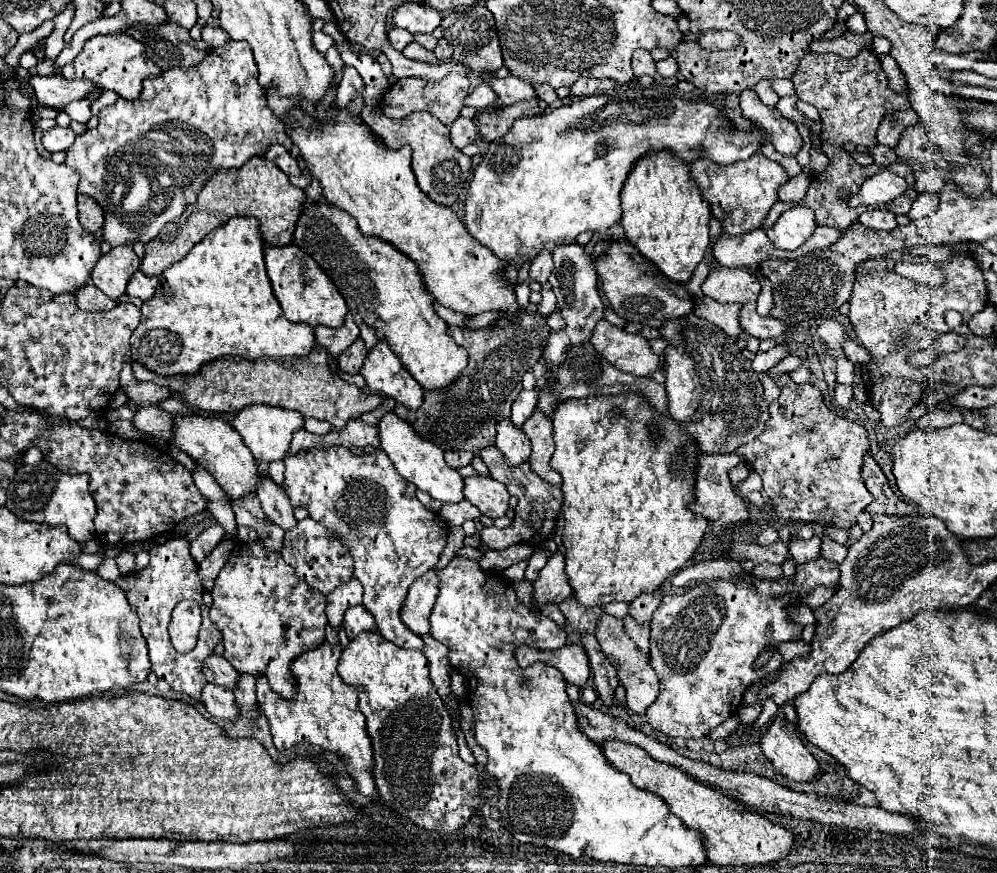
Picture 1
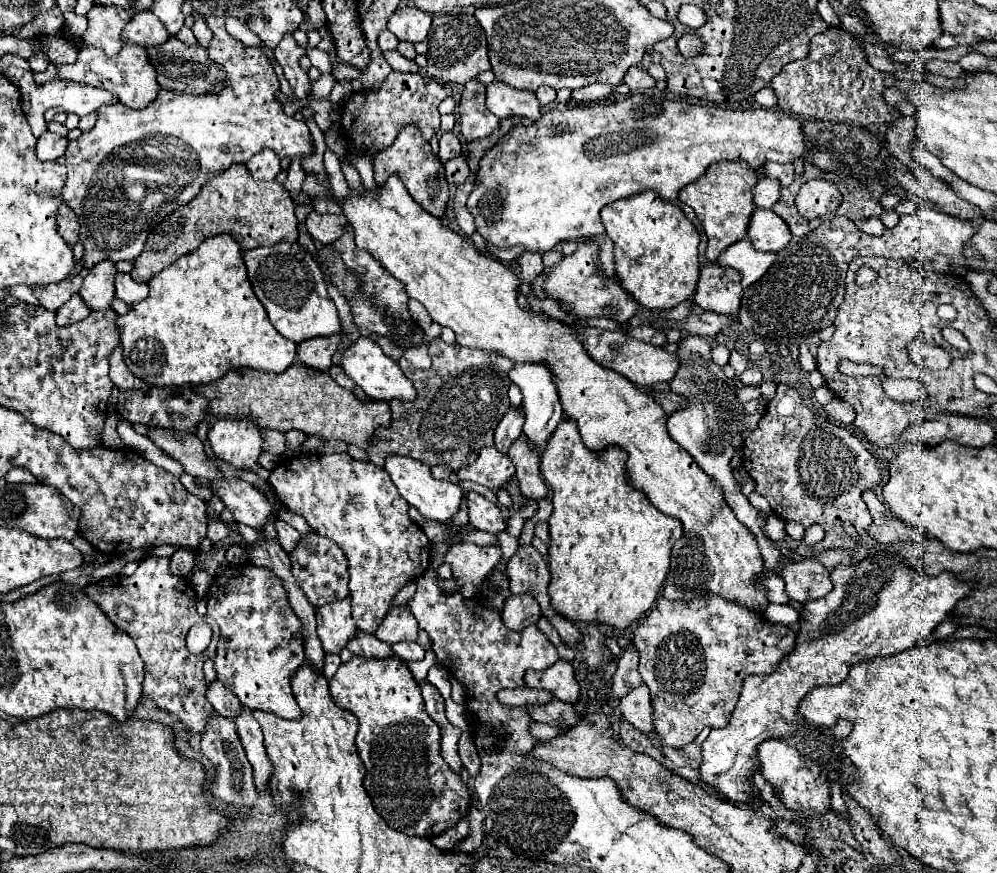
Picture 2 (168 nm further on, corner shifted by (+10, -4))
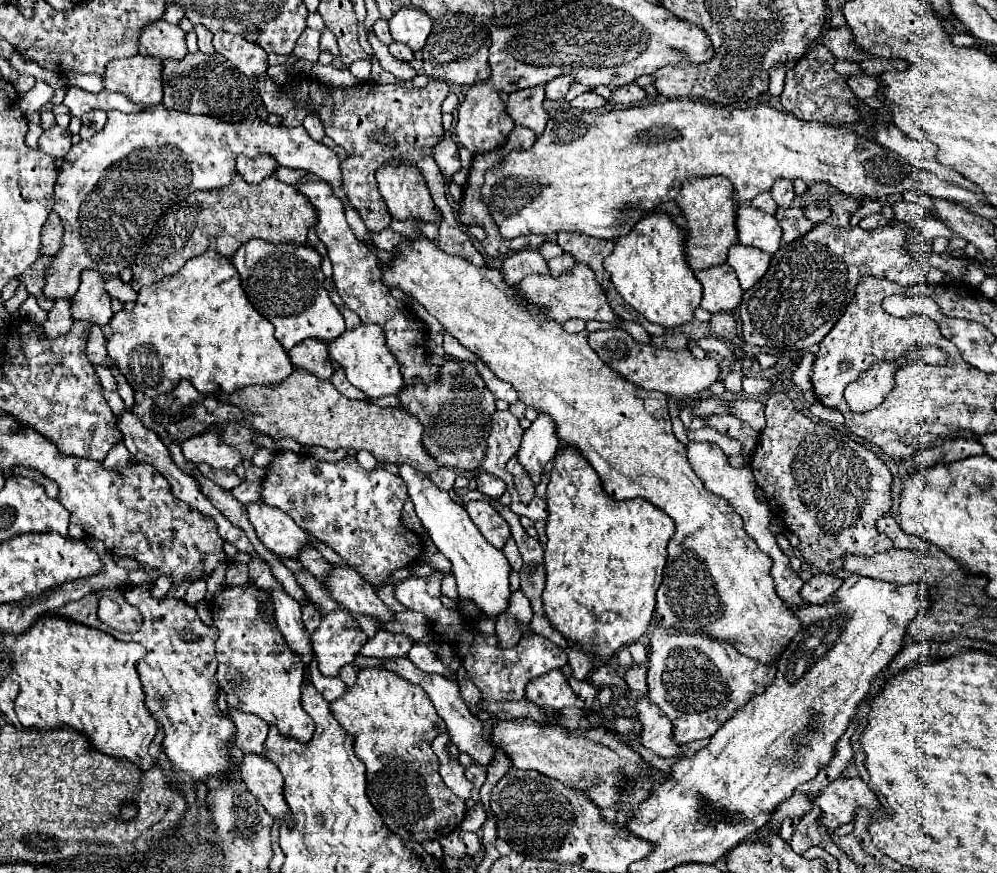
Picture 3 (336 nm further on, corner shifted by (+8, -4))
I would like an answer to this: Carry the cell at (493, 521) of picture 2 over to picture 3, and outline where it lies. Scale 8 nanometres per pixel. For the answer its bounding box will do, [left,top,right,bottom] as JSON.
[464,501,510,549]

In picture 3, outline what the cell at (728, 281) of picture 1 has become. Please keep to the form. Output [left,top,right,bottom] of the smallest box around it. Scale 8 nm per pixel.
[696,263,742,313]

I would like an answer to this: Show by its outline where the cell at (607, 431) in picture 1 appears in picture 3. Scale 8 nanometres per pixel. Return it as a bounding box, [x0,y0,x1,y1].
[542,447,674,661]

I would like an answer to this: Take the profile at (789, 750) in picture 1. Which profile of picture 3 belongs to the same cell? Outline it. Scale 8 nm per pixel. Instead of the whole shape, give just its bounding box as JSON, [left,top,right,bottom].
[812,777,880,831]

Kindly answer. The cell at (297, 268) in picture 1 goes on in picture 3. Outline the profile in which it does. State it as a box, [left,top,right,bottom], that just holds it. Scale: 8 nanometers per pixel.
[232,239,346,351]

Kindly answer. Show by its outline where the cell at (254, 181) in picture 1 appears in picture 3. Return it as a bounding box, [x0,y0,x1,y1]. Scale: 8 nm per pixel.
[132,175,316,293]

